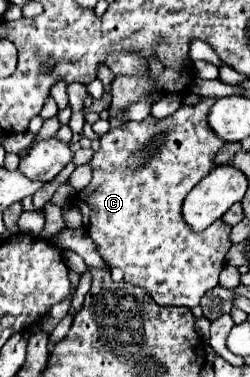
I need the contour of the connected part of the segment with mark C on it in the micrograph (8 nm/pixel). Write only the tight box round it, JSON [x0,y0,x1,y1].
[73,96,231,308]

